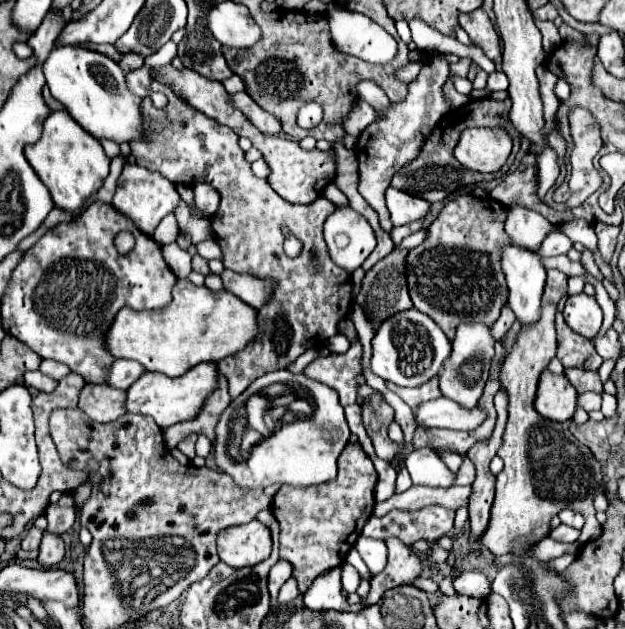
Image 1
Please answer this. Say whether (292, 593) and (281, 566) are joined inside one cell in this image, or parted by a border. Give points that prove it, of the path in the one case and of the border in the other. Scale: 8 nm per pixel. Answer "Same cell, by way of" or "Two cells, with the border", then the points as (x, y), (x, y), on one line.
Two cells, with the border (277, 605), (277, 600), (282, 585), (284, 585), (284, 583), (288, 581), (290, 577), (293, 576)

